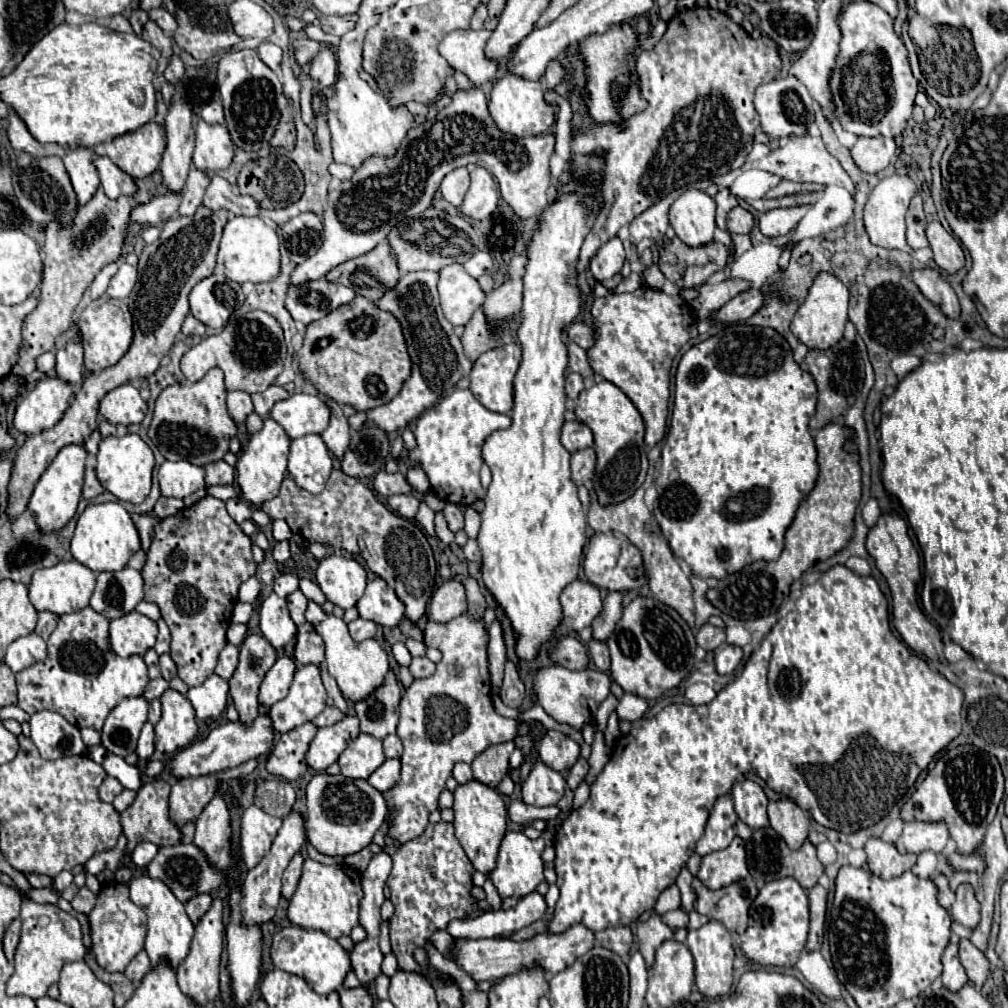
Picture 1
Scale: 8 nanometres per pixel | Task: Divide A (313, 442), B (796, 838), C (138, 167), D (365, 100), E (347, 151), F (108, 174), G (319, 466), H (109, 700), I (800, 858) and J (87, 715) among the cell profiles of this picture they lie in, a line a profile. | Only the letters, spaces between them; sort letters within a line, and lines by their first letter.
A G
B
C
D E
F
H J
I

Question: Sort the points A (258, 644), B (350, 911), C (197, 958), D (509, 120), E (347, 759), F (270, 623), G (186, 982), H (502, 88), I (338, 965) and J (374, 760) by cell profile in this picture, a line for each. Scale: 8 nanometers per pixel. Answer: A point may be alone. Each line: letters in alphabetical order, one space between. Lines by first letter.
A
B
C G
D H
E J
F
I

